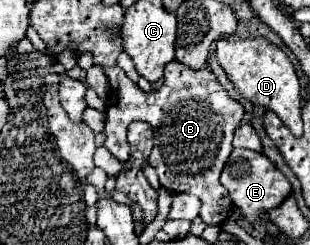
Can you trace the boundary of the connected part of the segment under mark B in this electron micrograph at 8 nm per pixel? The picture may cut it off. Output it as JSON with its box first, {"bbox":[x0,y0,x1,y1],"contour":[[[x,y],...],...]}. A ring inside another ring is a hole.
{"bbox":[105,61,243,225],"contour":[[[178,61],[169,62],[164,68],[161,89],[143,93],[119,65],[107,67],[105,75],[111,85],[107,99],[107,123],[105,123],[105,149],[125,163],[129,157],[127,127],[131,121],[147,121],[153,131],[151,165],[155,167],[161,185],[173,193],[189,193],[201,199],[201,219],[207,225],[223,225],[231,213],[233,201],[227,189],[221,185],[219,175],[229,159],[233,147],[235,127],[243,121],[243,107],[233,101],[219,85],[211,69],[193,71]]]}

